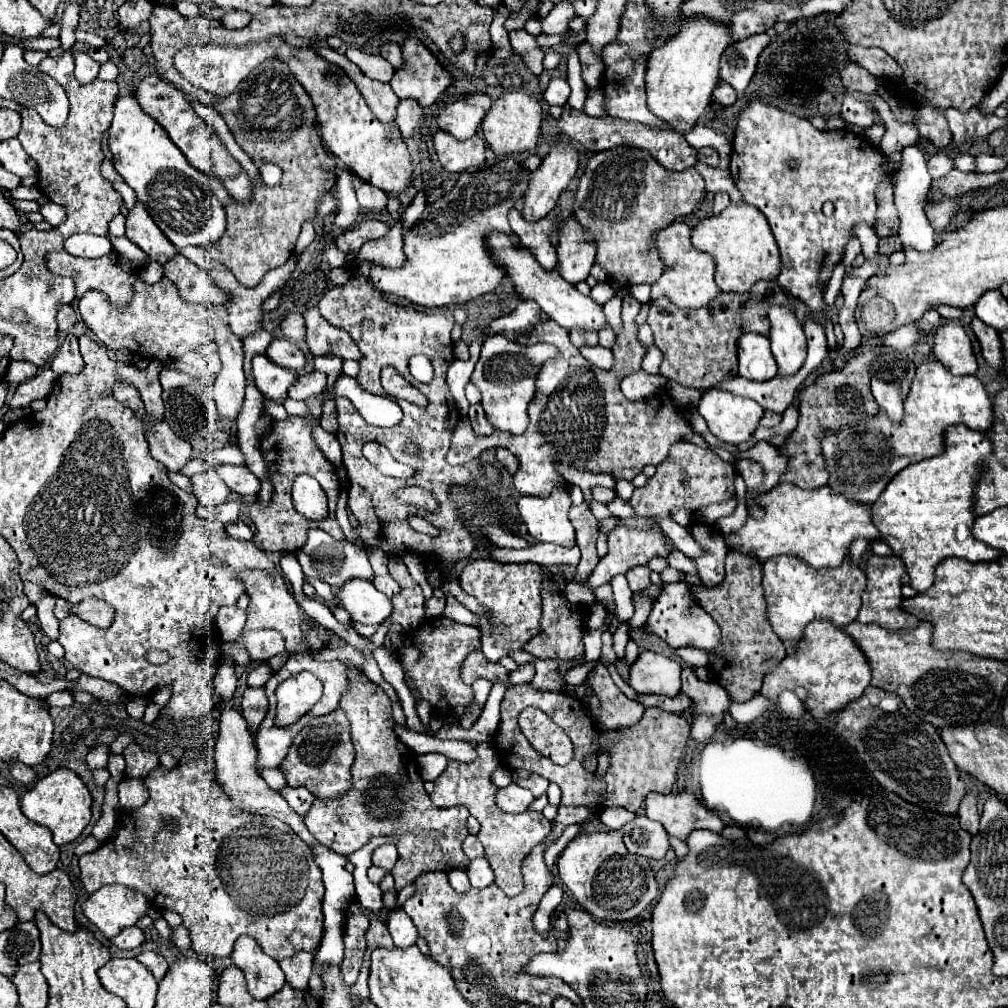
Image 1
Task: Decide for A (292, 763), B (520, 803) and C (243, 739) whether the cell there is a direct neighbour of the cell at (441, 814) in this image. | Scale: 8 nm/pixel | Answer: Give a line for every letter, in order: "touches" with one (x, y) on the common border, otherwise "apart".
A: touches (350, 767)
B: apart
C: touches (310, 831)

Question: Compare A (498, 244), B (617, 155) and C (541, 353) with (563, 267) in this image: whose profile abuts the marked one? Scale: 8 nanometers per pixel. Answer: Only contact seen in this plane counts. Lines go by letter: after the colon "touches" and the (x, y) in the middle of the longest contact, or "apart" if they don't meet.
A: touches (564, 278)
B: touches (589, 234)
C: apart

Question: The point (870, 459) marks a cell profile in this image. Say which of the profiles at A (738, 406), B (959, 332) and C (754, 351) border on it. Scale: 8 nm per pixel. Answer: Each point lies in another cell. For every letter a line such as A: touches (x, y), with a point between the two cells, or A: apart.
A: apart
B: touches (950, 371)
C: apart

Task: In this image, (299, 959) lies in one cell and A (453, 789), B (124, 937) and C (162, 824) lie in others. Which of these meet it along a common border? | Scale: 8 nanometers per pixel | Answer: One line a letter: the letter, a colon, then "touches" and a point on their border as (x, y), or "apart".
A: apart
B: apart
C: touches (296, 952)

